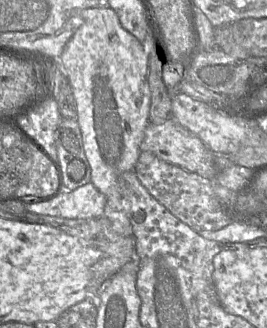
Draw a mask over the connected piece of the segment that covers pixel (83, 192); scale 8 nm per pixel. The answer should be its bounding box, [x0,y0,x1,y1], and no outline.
[25,182,106,219]

